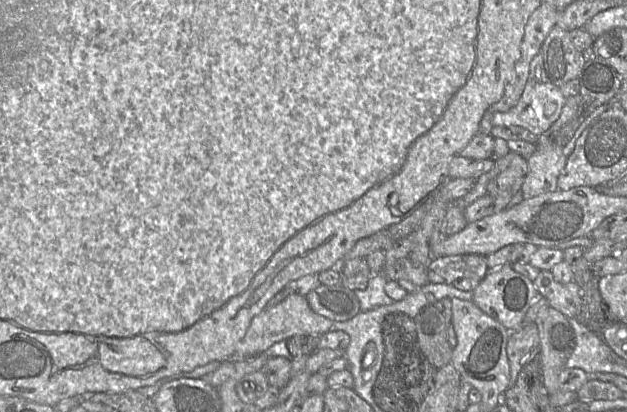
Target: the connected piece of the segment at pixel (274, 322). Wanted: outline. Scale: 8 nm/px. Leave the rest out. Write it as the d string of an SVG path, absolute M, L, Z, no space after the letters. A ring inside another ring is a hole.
M290 294L284 301L272 308L266 308L251 322L243 339L237 344L235 355L230 360L243 361L260 353L275 343L287 341L297 335L323 335L330 331L334 321L315 313L305 296Z

